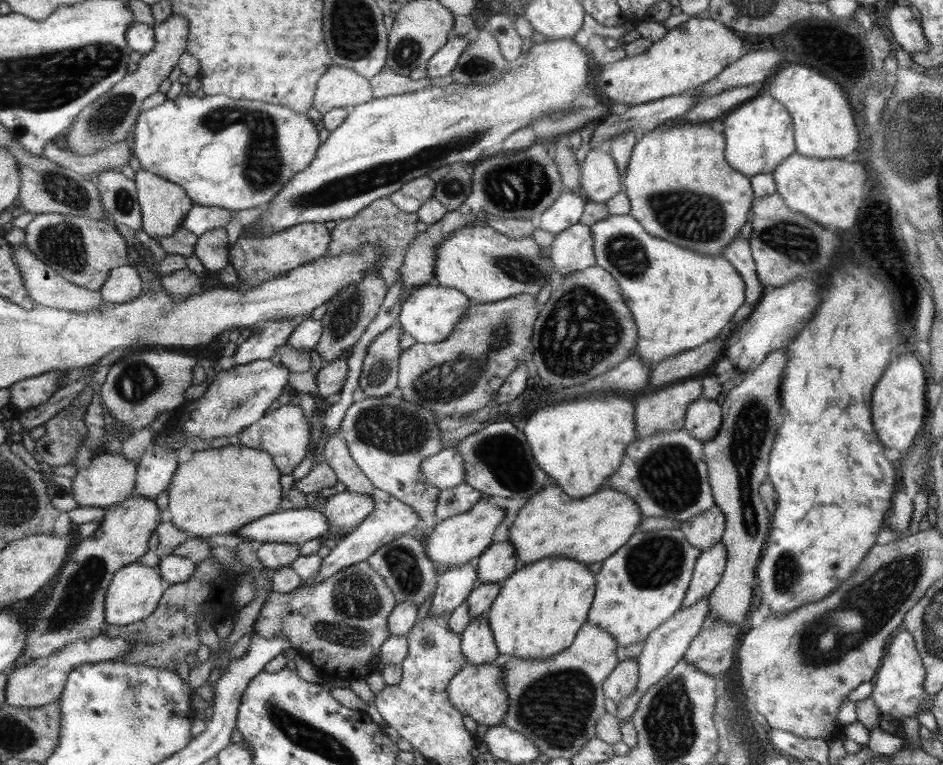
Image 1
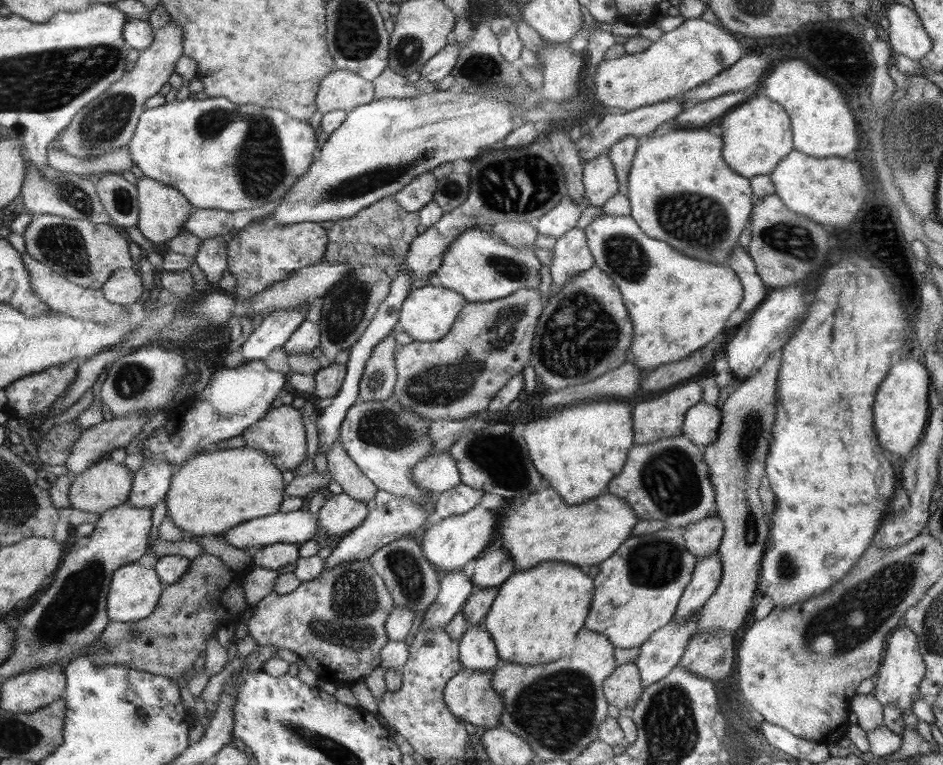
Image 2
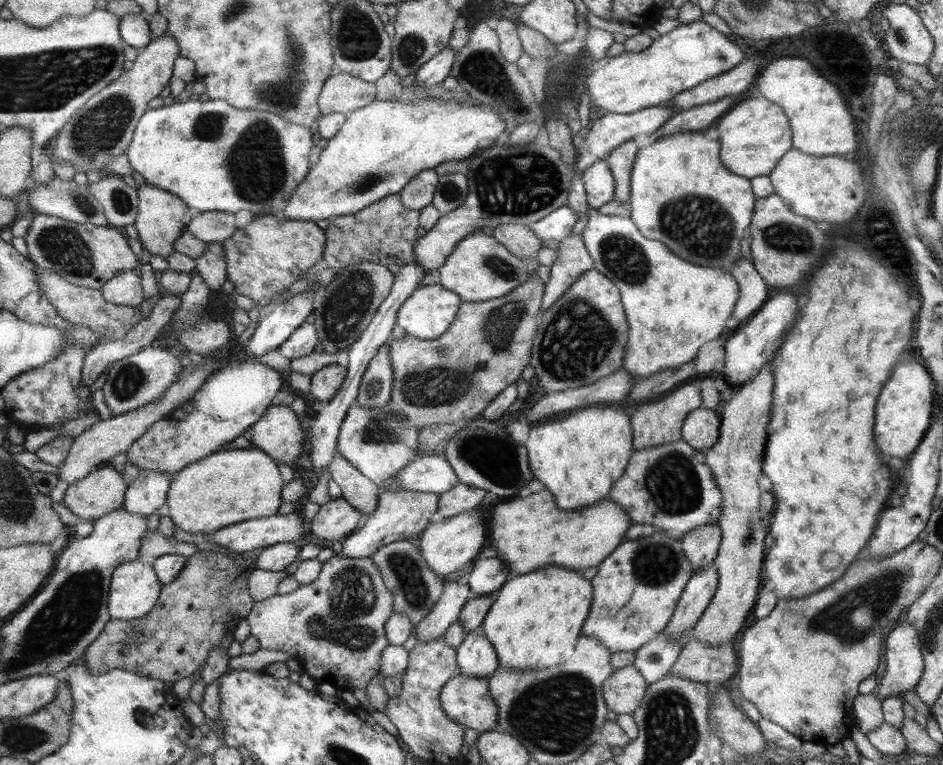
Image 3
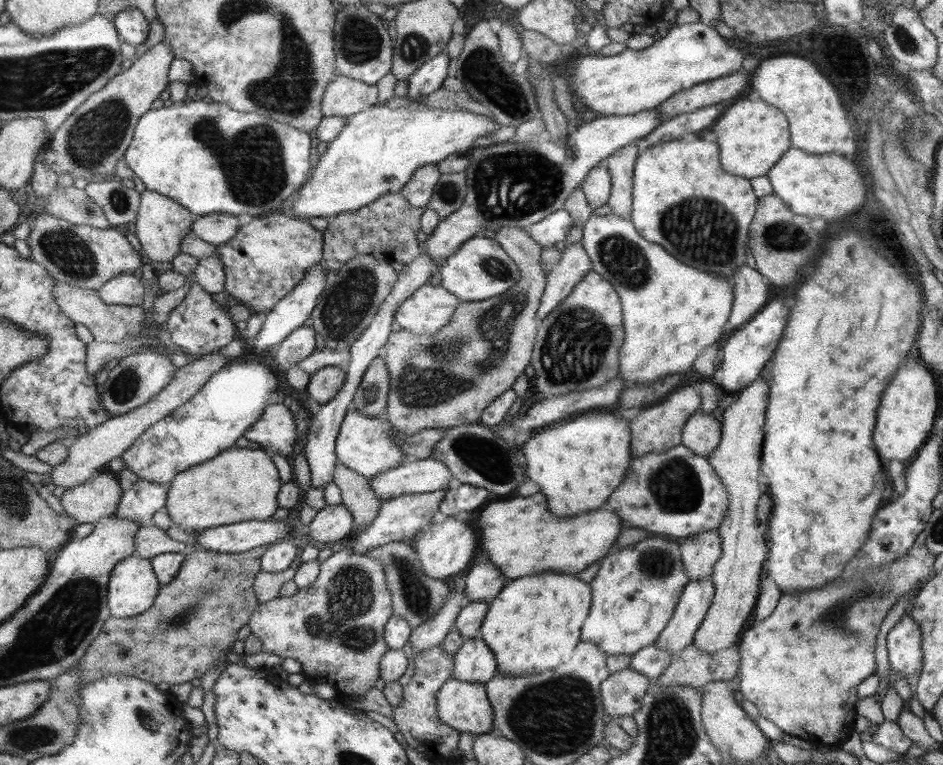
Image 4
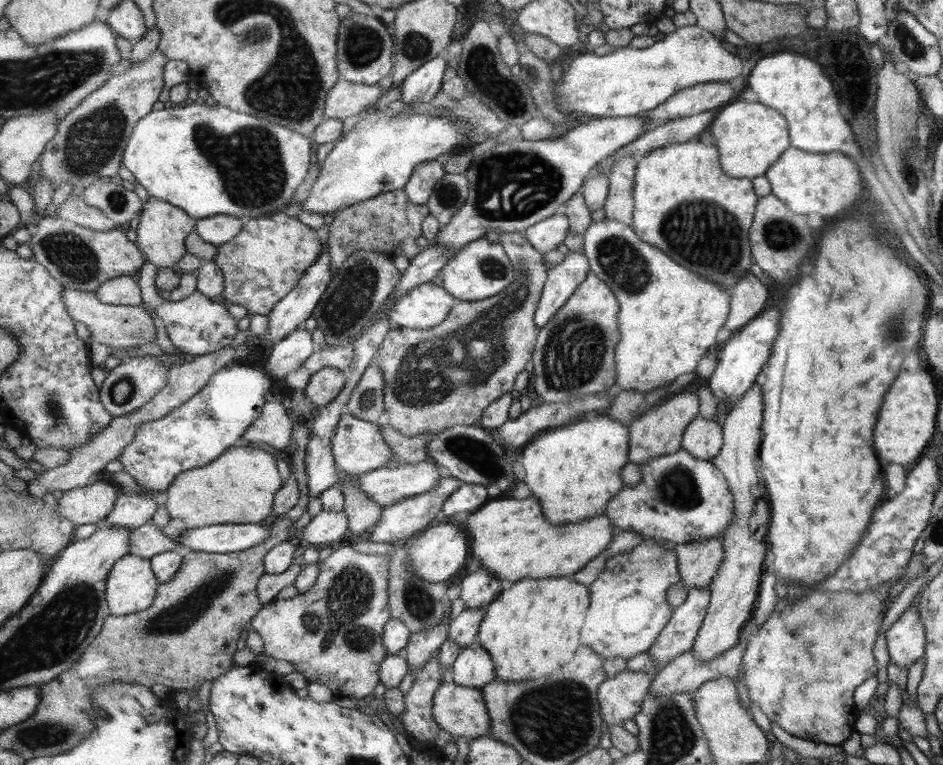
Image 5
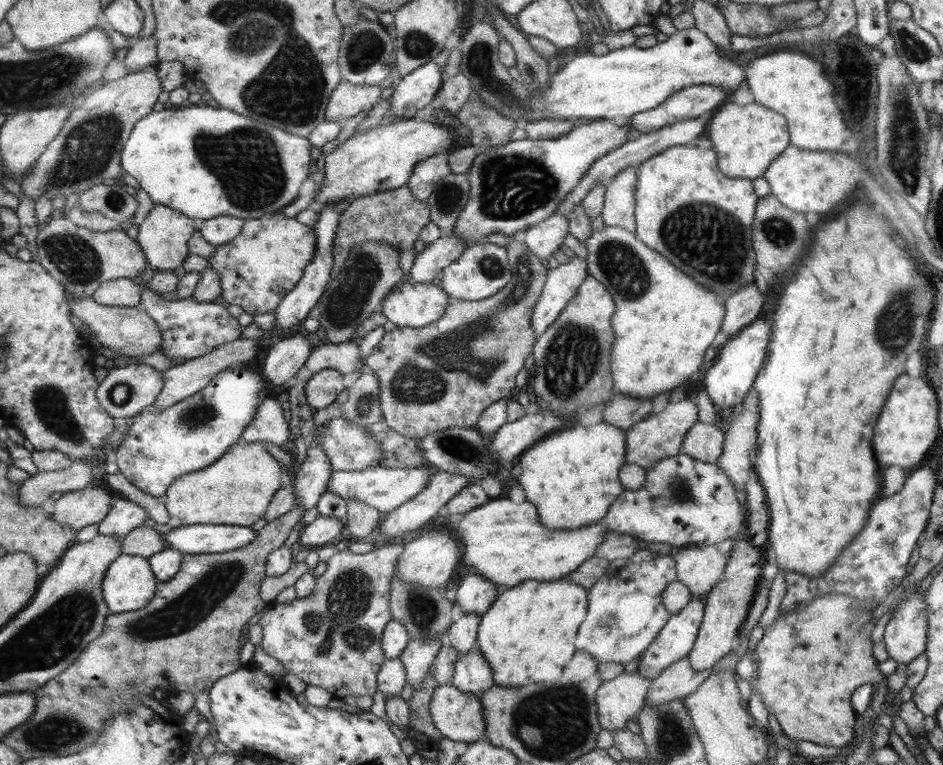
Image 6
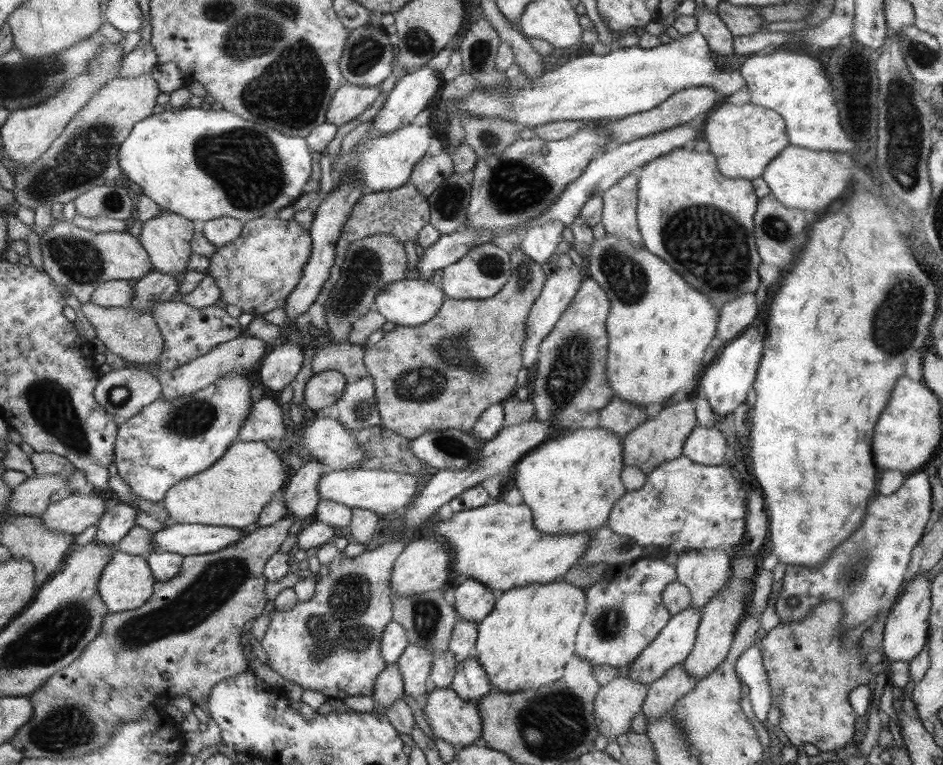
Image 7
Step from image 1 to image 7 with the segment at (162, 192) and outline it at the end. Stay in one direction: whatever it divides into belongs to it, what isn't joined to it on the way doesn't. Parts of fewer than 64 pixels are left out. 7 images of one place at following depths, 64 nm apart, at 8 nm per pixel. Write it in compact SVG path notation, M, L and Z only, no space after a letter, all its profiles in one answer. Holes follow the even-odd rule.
M161 210L159 216L144 222L138 240L149 254L154 270L161 274L181 278L187 270L190 255L193 253L190 246L193 234L192 221L178 214Z

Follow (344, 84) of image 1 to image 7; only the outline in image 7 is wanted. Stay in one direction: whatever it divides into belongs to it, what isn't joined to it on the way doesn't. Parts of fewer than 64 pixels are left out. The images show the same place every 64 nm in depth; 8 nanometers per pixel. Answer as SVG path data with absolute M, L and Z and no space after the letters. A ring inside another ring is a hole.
M350 83L341 86L332 97L326 111L325 122L339 127L354 120L376 102L380 93L376 86L361 87Z

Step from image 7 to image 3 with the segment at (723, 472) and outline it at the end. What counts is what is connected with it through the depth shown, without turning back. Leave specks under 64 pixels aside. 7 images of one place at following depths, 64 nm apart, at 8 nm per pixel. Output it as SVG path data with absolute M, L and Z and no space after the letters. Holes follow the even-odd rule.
M683 439L660 446L634 450L624 474L612 485L607 494L631 518L633 524L649 524L658 531L674 530L683 535L711 522L718 522L723 501L722 491L706 464L705 453L692 448Z

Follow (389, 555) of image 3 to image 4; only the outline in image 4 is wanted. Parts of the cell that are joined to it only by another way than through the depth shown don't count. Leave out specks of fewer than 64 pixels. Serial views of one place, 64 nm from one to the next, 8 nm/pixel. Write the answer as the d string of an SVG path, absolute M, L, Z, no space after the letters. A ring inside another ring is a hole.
M409 541L383 544L370 549L367 555L379 560L384 567L385 581L391 594L392 614L406 619L412 629L432 619L442 608L449 595L448 586L423 571L418 555Z

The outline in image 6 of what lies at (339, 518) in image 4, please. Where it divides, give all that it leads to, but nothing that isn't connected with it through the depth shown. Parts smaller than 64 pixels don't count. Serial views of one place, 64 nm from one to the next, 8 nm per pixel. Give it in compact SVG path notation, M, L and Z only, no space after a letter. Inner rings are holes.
M319 516L309 525L305 525L299 534L303 548L319 548L330 544L334 538L340 536L346 528L345 523L331 516Z

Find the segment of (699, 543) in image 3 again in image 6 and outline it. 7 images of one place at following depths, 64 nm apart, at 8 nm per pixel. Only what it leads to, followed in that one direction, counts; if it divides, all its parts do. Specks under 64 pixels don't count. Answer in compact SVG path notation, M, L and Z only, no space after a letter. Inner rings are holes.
M689 545L673 548L677 580L689 588L693 596L707 598L723 577L729 555L722 545Z

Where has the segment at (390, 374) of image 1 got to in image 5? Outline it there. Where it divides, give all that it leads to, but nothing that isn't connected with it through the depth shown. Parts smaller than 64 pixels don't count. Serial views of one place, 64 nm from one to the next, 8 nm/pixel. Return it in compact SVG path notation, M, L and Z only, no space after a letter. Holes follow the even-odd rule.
M370 363L351 390L345 412L376 425L385 410L384 393L382 371L377 364Z

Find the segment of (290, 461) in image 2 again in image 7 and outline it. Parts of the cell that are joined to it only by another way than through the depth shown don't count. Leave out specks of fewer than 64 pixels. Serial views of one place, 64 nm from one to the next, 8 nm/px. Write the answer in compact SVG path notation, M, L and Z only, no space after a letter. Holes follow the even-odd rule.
M265 397L253 402L248 418L238 433L238 440L279 442L286 434L283 417L281 404L274 399Z

